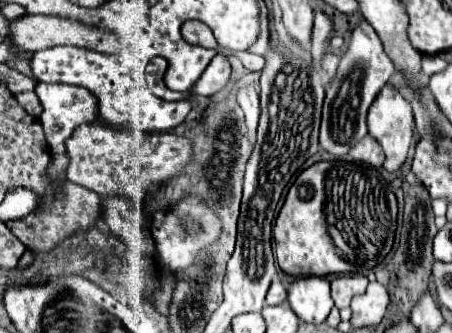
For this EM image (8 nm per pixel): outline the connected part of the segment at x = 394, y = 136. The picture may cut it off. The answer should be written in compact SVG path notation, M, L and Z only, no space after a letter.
M391 84L385 86L379 92L379 98L371 104L371 110L367 116L367 126L369 126L371 138L375 138L385 152L383 168L387 172L397 172L405 164L409 148L413 144L413 114L411 114L409 102L397 90L391 90Z

